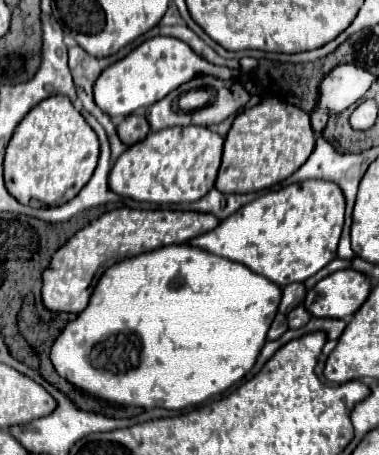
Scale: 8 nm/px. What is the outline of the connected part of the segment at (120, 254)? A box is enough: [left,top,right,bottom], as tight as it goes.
[43,209,219,313]

